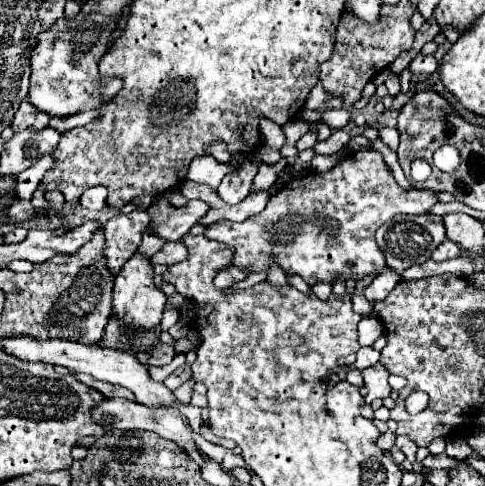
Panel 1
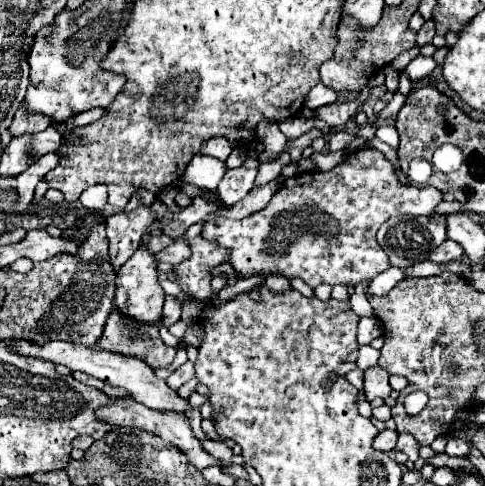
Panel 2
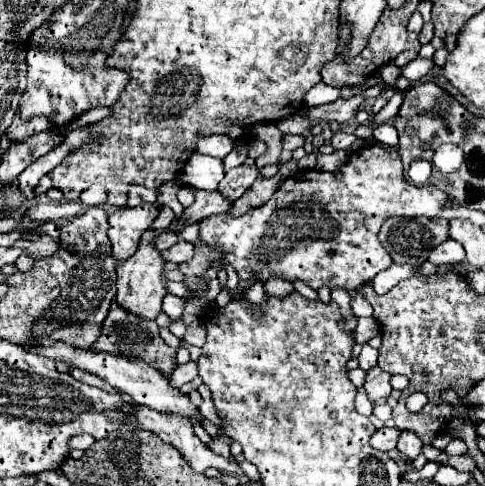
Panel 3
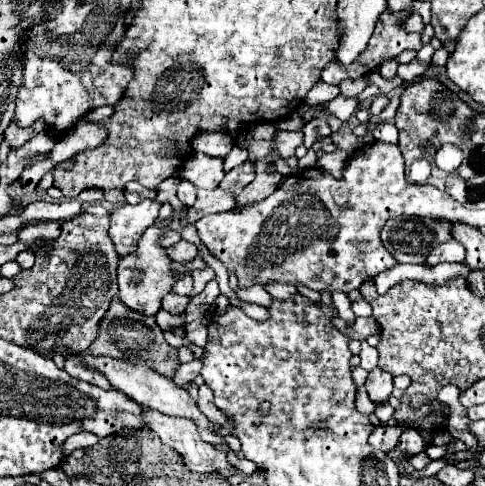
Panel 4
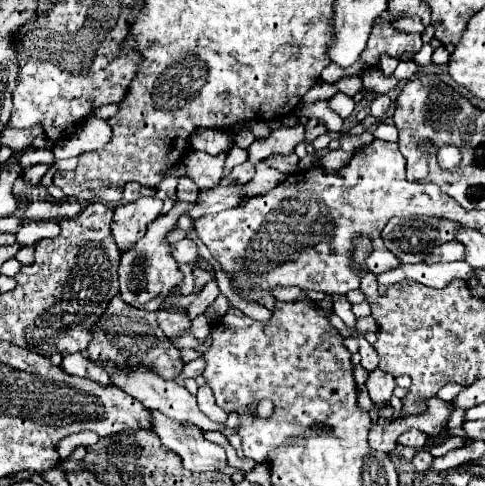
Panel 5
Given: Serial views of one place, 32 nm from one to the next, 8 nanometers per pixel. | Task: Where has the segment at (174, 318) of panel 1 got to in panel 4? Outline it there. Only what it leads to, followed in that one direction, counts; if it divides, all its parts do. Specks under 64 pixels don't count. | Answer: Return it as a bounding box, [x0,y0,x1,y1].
[162,294,192,314]

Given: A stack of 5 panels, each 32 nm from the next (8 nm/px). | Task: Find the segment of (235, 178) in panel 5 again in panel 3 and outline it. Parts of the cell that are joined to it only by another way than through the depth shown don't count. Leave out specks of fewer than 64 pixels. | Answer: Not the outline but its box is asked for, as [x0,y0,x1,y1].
[218,158,258,202]

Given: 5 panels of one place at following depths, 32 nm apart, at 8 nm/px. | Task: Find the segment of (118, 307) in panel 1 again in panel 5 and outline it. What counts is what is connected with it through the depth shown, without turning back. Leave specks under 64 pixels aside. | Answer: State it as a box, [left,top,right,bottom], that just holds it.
[118,202,192,312]

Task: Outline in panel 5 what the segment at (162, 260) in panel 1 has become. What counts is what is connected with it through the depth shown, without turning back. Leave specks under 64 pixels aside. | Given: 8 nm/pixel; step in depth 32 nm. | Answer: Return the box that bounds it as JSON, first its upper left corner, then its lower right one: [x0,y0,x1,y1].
[170,238,198,264]

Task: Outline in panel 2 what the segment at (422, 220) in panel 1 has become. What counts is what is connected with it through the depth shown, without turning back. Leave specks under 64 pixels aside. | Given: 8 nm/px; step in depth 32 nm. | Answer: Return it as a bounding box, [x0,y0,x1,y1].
[376,214,446,268]

